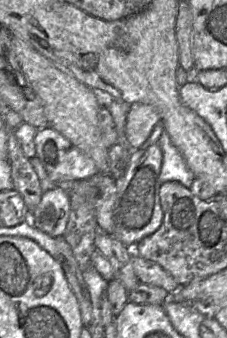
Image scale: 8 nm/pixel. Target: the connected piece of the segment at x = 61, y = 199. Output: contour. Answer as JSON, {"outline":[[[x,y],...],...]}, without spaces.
{"outline":[[[55,186],[44,190],[40,203],[29,213],[30,225],[53,238],[60,237],[68,221],[69,209],[69,195],[63,188]]]}

